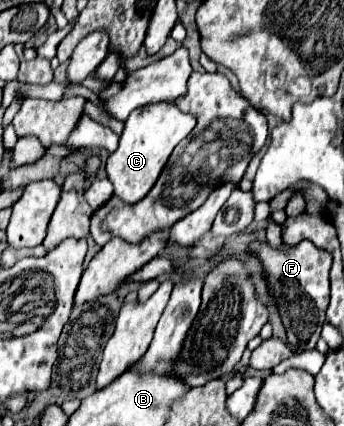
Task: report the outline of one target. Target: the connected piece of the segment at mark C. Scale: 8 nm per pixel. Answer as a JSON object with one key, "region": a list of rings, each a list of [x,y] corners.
{"region":[[[153,103],[145,105],[143,109],[135,109],[125,121],[117,151],[107,159],[107,177],[115,187],[115,197],[125,203],[141,201],[155,185],[173,147],[193,131],[195,123],[197,121],[193,119],[193,115],[179,111],[177,105],[169,103]]]}

